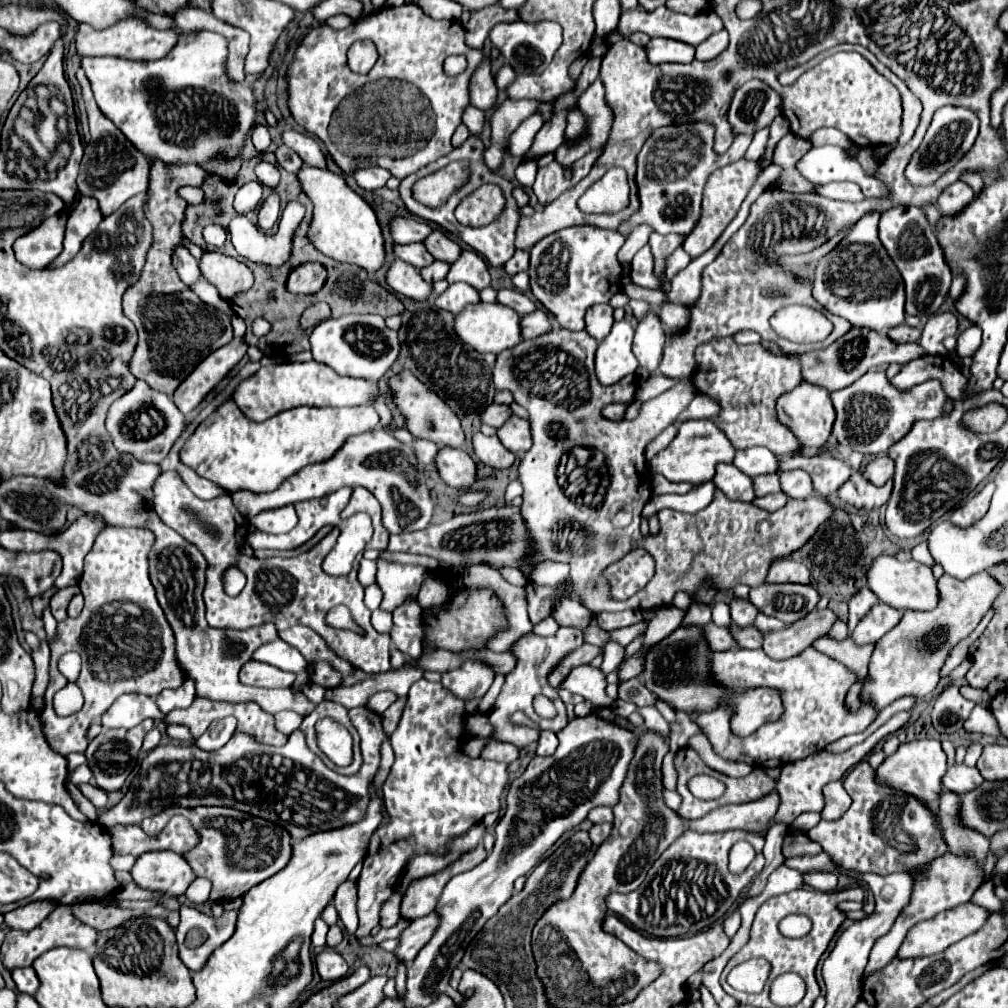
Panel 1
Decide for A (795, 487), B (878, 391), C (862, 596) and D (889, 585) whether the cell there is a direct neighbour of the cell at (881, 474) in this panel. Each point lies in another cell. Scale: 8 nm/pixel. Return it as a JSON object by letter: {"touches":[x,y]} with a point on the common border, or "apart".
{"A":"apart","B":{"touches":[878,454]},"C":"apart","D":"apart"}

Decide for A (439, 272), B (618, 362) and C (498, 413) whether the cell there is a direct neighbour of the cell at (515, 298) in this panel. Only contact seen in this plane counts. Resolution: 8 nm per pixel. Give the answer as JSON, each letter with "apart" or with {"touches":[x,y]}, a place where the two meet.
{"A":"apart","B":"apart","C":"apart"}

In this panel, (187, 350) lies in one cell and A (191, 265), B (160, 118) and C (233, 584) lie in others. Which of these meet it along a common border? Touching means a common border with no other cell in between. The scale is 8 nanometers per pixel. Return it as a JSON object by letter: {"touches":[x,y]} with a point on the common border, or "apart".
{"A":{"touches":[174,267]},"B":{"touches":[174,162]},"C":"apart"}

